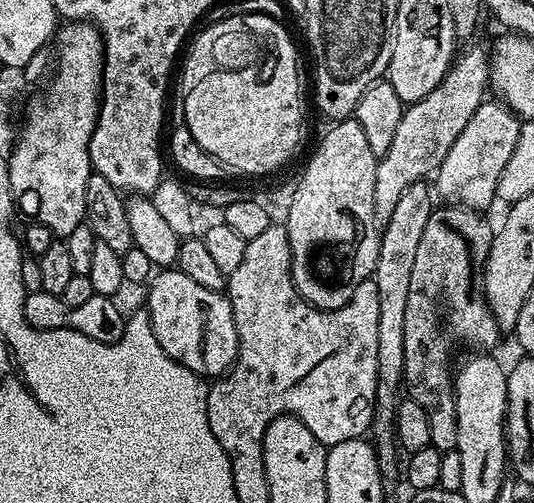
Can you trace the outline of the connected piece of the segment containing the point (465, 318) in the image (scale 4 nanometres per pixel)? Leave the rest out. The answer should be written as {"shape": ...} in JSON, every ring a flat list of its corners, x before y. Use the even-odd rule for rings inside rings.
{"shape":[[445,204,433,208,426,227,422,230,422,239,418,251,414,254,414,267,410,271,410,295,406,298,406,327,404,328,404,380,407,400,418,403,426,411,430,422,431,445,440,453,448,453,458,443,458,415,456,414,456,382,452,348,456,341,460,345,473,345,473,350,492,351,501,331,496,317,490,311,488,300,478,278,492,242,493,226,488,226,483,212,465,209,462,205]]}

